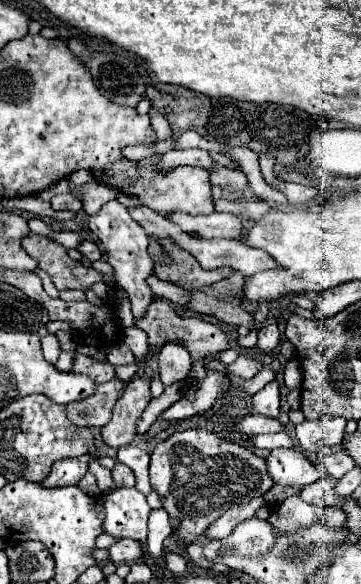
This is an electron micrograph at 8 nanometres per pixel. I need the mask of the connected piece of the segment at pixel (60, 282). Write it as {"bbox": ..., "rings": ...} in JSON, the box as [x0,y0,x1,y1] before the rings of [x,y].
{"bbox":[21,234,121,290],"rings":[[[27,234],[21,242],[23,250],[35,258],[39,262],[39,268],[45,270],[53,284],[59,288],[59,290],[71,290],[71,288],[77,288],[77,290],[89,290],[95,282],[105,282],[105,284],[113,284],[115,288],[121,288],[117,282],[113,280],[107,280],[101,272],[73,260],[67,250],[57,244],[55,240],[51,238],[45,238],[45,236],[37,236],[37,234]]]}

